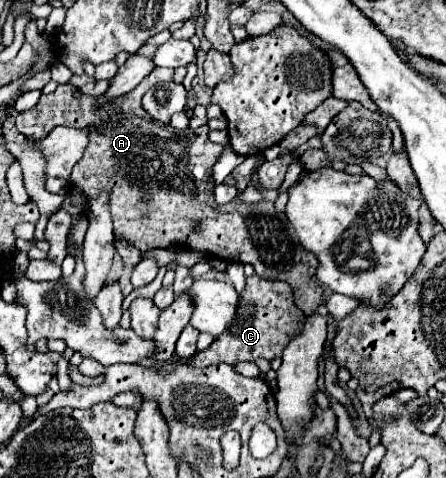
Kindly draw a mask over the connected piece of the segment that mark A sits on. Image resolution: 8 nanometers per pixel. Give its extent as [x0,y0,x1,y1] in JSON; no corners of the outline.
[17,68,323,314]

